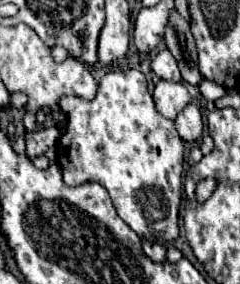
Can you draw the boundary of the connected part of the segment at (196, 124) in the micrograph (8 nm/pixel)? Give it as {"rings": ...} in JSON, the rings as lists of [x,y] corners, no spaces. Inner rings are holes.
{"rings":[[[193,103],[187,105],[179,113],[179,117],[175,119],[175,127],[177,127],[177,131],[179,131],[183,141],[197,143],[201,139],[201,133],[203,133],[203,121],[201,121],[199,109]]]}

